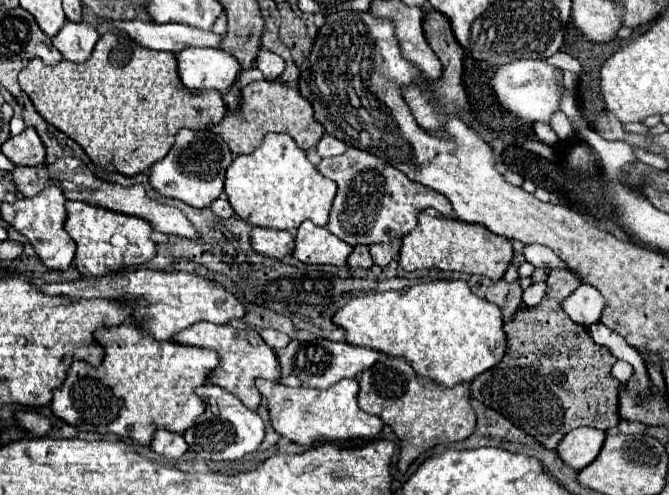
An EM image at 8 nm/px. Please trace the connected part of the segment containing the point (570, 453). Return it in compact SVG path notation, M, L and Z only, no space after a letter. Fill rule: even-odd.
M576 427L564 435L556 451L562 457L562 461L566 461L566 465L580 471L598 457L604 445L604 437L604 431L592 427Z

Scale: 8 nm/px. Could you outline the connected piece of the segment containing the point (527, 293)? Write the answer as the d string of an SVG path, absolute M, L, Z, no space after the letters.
M534 283L528 289L524 289L524 297L522 299L524 299L524 303L528 307L536 307L544 295L546 295L546 285L544 283Z

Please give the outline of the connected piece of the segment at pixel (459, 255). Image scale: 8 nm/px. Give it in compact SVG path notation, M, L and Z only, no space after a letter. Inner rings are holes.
M424 209L418 213L418 225L408 235L402 237L402 249L398 259L404 271L438 267L444 271L486 275L492 281L504 277L504 271L510 265L510 261L512 261L510 239L494 235L482 225L462 223L458 219L442 217L442 213L438 213L436 209Z

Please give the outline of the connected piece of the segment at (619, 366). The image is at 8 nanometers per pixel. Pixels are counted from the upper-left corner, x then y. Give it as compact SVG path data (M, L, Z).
M618 361L618 363L612 367L612 375L614 375L620 383L626 383L626 381L632 377L632 367L630 367L628 363Z

